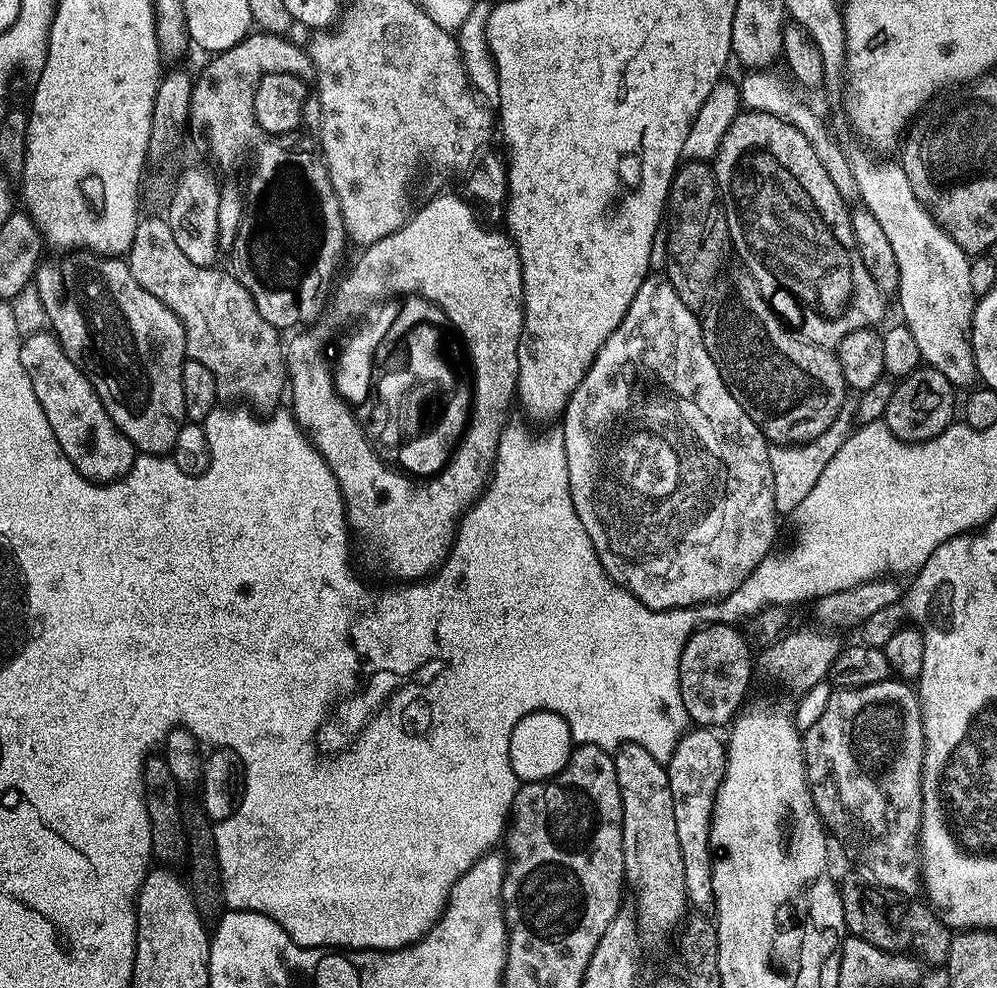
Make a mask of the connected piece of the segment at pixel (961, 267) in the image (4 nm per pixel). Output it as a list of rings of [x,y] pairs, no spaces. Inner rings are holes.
[[[860,148],[848,152],[848,161],[850,170],[854,170],[856,191],[863,207],[878,218],[886,238],[890,238],[894,258],[898,258],[898,297],[900,312],[904,315],[901,317],[918,341],[921,361],[938,370],[938,374],[946,374],[957,389],[975,385],[978,377],[972,353],[972,312],[976,309],[977,297],[970,286],[969,253],[963,252],[924,209],[924,203],[914,194],[910,178],[906,178],[899,162],[875,160]]]

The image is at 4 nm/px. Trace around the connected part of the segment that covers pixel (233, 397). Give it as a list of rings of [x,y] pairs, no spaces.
[[[141,219],[134,230],[132,249],[126,254],[130,274],[134,274],[134,282],[142,286],[142,290],[150,290],[158,302],[162,302],[182,322],[186,330],[186,350],[188,359],[202,362],[210,374],[214,374],[216,395],[224,402],[247,402],[257,409],[271,409],[280,395],[285,395],[286,381],[288,379],[288,366],[286,363],[286,348],[281,342],[281,333],[262,314],[258,314],[258,306],[254,306],[254,298],[242,286],[236,277],[227,271],[219,272],[219,267],[194,266],[182,250],[178,250],[178,242],[174,242],[174,234],[170,230],[167,219],[144,220]]]

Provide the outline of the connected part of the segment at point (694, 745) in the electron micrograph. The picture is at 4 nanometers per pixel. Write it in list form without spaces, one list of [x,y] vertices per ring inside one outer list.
[[[693,727],[677,740],[675,750],[666,761],[670,794],[674,798],[674,826],[678,826],[678,850],[682,850],[682,870],[686,874],[686,900],[696,910],[704,910],[714,900],[712,847],[708,845],[708,835],[714,802],[724,777],[724,768],[728,765],[725,741],[716,736],[719,735],[713,729]]]

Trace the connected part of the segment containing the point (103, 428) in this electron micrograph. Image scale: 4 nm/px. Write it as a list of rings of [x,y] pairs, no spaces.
[[[45,330],[29,336],[27,333],[20,342],[20,361],[30,378],[30,386],[34,386],[34,394],[38,394],[38,402],[42,402],[42,410],[46,410],[46,422],[54,430],[58,446],[62,446],[73,466],[86,479],[97,482],[111,482],[126,475],[138,455],[136,448],[114,426],[110,414],[106,414],[106,406],[102,406],[94,386],[90,386],[88,375],[70,362],[55,332]]]

